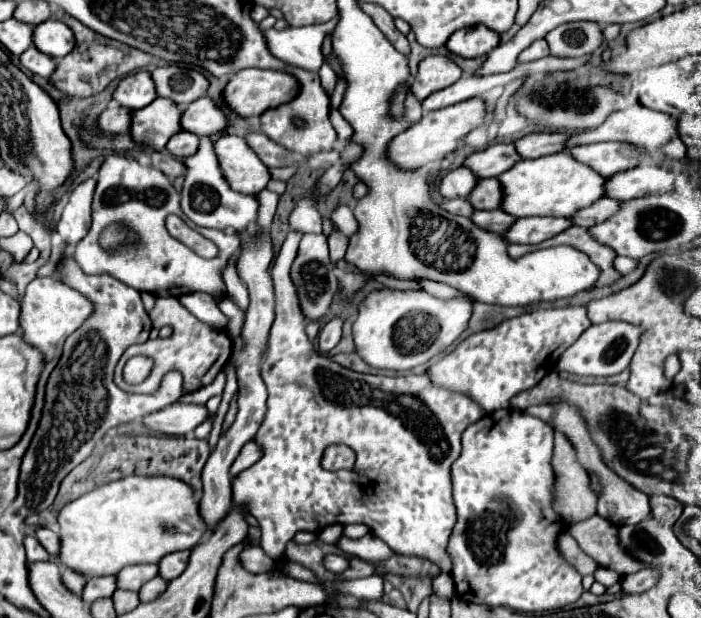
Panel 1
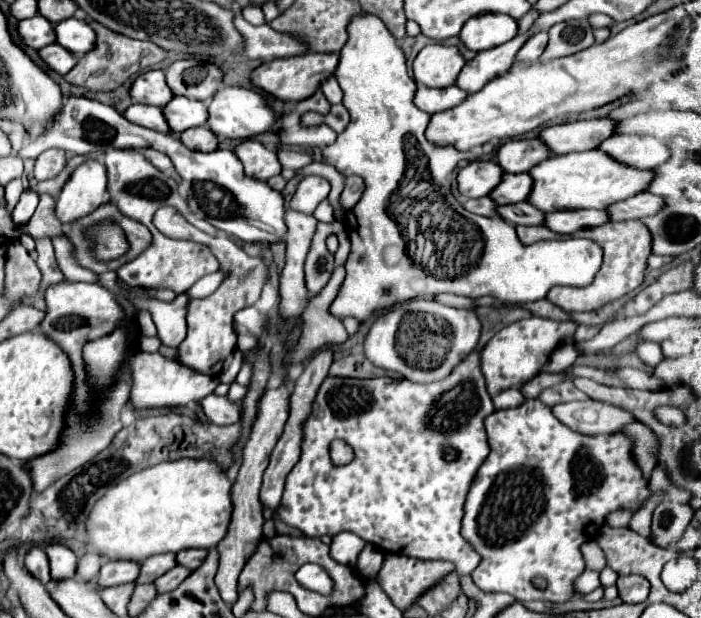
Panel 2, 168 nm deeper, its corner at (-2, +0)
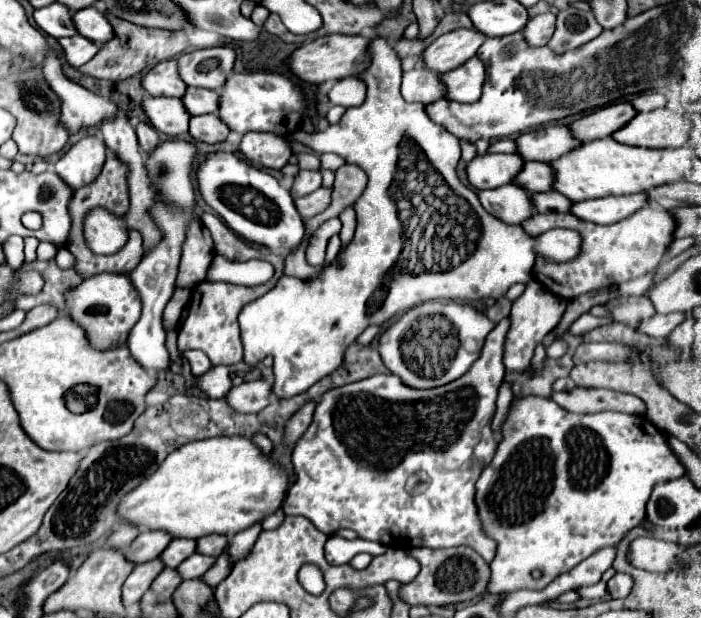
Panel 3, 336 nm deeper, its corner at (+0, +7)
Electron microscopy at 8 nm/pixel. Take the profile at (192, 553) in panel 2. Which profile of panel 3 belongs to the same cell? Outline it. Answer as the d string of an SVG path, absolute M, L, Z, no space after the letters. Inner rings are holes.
M210 534L204 538L196 540L196 552L200 554L208 554L208 556L220 556L220 552L224 550L224 546L228 544L226 536L218 536L218 534Z

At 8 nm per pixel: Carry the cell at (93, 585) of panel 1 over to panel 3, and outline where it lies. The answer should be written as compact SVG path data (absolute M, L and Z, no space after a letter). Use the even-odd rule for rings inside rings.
M140 532L138 538L124 550L124 556L132 560L132 564L144 564L148 560L154 560L160 556L160 552L168 546L172 540L170 534L166 532Z

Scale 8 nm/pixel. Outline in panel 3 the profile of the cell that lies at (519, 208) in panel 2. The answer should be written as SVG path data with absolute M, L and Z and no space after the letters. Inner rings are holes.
M550 190L550 192L540 192L532 194L532 204L536 204L536 212L568 212L572 202L564 198L562 194Z

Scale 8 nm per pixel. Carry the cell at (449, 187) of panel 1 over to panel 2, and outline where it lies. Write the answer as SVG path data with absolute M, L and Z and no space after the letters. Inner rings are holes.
M472 161L458 171L458 191L464 197L486 197L502 181L502 167L494 161Z

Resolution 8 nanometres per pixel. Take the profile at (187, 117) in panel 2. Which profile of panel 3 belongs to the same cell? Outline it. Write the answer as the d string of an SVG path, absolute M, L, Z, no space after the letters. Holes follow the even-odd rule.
M188 88L188 92L182 96L184 108L188 108L190 116L210 114L218 110L218 94L214 90L206 88Z

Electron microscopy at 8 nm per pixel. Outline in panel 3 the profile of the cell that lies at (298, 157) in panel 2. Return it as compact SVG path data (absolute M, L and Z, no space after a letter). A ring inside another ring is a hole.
M300 152L298 156L298 166L304 170L320 170L320 158L318 154L308 154L308 152Z

